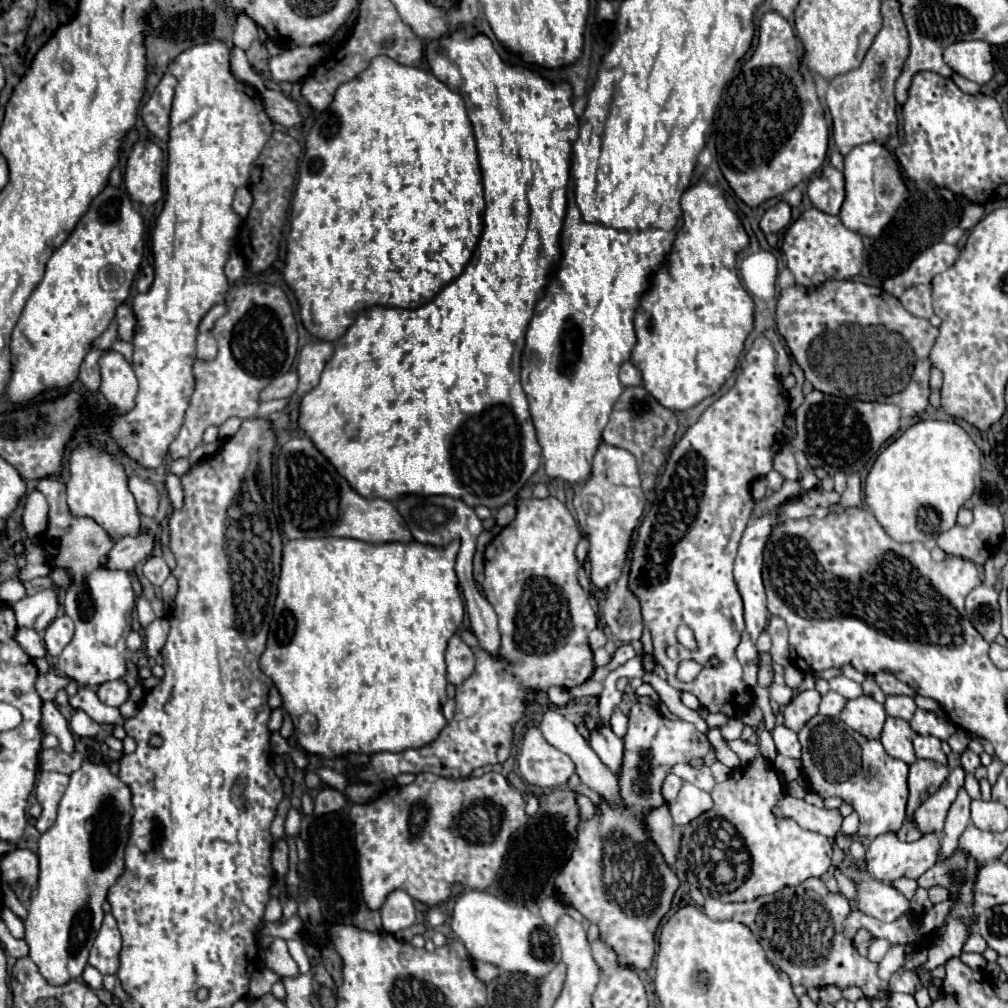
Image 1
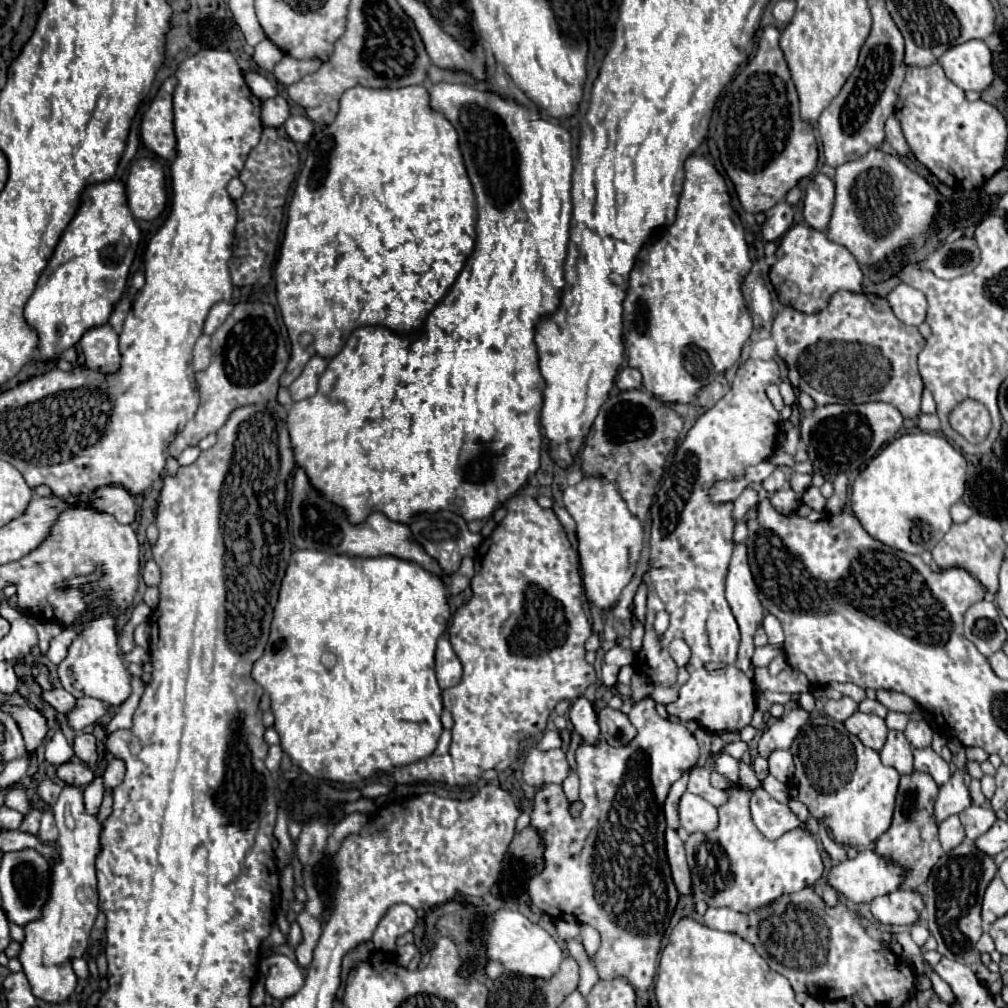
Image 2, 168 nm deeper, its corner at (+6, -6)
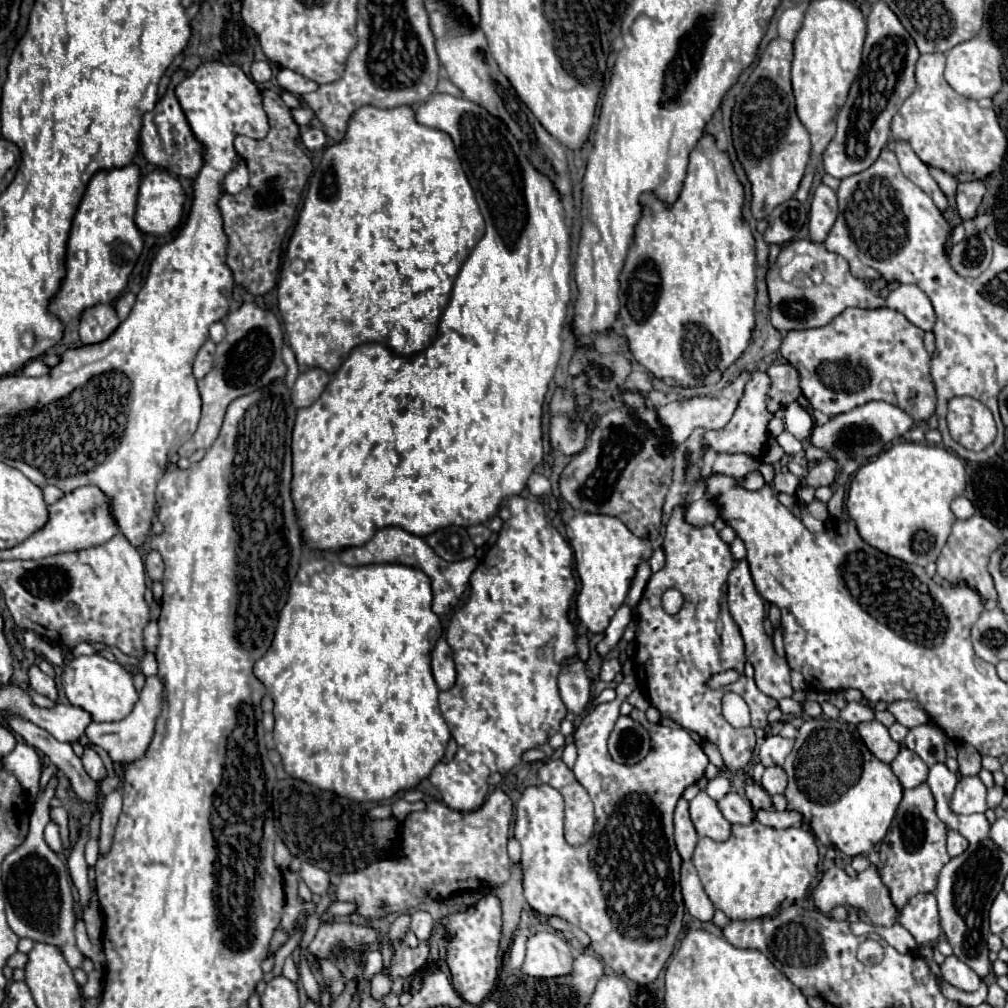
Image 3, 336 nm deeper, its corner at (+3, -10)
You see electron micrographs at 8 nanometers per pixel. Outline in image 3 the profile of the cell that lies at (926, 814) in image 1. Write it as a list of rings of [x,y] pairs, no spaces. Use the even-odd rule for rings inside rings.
[[[961,777],[951,799],[955,813],[985,813],[987,789],[979,777]]]

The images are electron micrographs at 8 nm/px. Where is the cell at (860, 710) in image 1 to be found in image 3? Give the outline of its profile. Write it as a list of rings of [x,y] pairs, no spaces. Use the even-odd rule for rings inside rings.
[[[877,721],[861,723],[859,725],[859,735],[865,741],[867,749],[883,763],[891,763],[897,757],[897,751],[901,749],[901,745],[891,739],[887,727],[877,723]]]

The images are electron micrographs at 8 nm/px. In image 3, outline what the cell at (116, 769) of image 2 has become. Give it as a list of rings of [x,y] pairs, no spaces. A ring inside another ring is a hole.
[[[113,791],[105,795],[103,807],[101,807],[101,833],[99,833],[99,855],[107,855],[113,843],[113,833],[117,819],[121,815],[121,793]]]

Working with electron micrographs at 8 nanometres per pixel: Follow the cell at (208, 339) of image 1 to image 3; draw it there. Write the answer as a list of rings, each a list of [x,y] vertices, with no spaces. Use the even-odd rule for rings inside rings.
[[[207,339],[205,345],[199,349],[199,353],[195,357],[195,365],[193,365],[195,379],[203,379],[211,371],[211,367],[213,367],[213,355],[215,355],[215,343],[211,339]]]

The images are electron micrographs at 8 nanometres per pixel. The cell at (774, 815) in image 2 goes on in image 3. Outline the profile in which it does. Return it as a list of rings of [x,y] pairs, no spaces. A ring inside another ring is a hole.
[[[749,783],[745,785],[745,797],[751,801],[751,805],[755,809],[765,809],[765,811],[771,811],[773,805],[771,805],[771,797],[767,795],[767,791],[757,785],[757,783]]]

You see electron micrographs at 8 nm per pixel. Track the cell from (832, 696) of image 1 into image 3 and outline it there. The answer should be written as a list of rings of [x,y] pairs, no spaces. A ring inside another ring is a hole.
[[[847,703],[845,709],[841,709],[841,719],[853,725],[859,725],[863,721],[873,721],[875,713],[871,707],[861,705],[861,703]]]

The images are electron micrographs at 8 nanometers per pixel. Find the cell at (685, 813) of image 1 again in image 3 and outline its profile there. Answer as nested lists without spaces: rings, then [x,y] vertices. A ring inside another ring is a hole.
[[[703,777],[699,783],[699,793],[691,799],[691,821],[699,833],[699,837],[709,837],[713,841],[725,841],[731,835],[731,823],[721,815],[717,801],[705,793],[707,779]]]

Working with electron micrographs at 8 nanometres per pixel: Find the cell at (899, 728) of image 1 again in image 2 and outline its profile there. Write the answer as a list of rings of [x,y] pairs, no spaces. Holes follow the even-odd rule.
[[[888,731],[888,739],[884,749],[880,751],[882,763],[894,767],[900,775],[908,775],[914,771],[912,767],[912,745],[904,737],[902,731]]]

